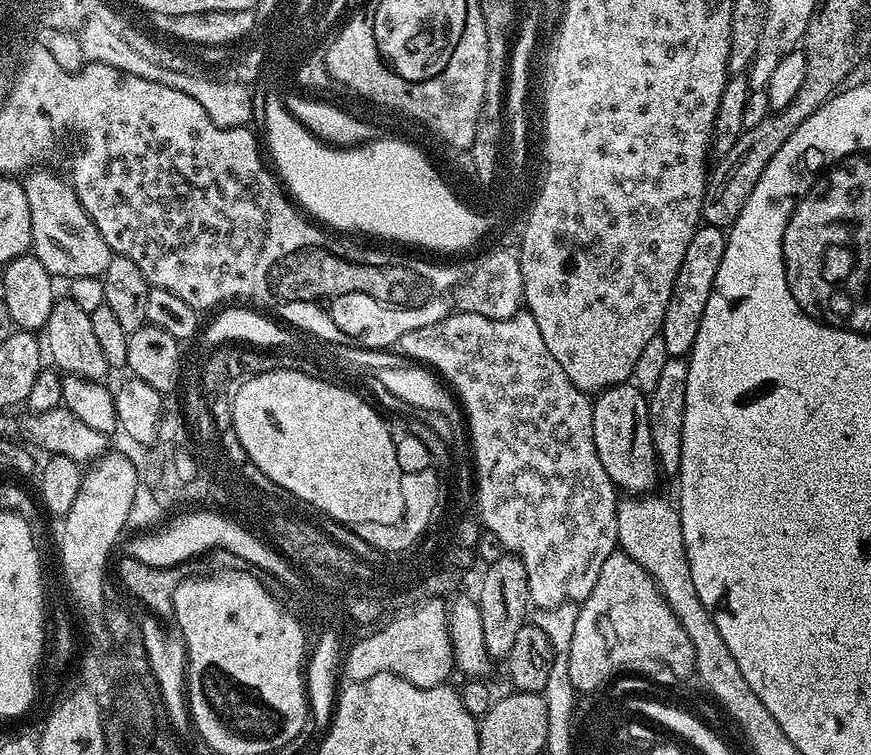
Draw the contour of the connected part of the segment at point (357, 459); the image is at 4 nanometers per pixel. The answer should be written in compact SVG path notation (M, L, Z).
M278 369L275 372L257 372L250 375L235 389L232 398L232 421L234 430L238 434L238 442L250 454L254 466L266 474L278 486L282 486L292 495L305 500L307 504L313 504L317 513L323 514L333 521L340 521L344 525L350 525L352 522L386 522L387 520L396 520L400 516L400 494L399 474L397 469L397 457L395 442L393 440L394 432L384 425L384 420L379 416L377 409L354 392L351 388L332 385L330 382L319 380L317 377L307 376L306 373L294 372L290 369Z

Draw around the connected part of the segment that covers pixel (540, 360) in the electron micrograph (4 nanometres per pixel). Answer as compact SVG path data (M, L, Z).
M459 310L453 311L444 320L434 322L430 326L422 326L422 330L406 330L398 345L401 357L427 366L435 370L450 385L451 391L458 397L464 412L468 415L466 432L470 437L471 458L474 461L474 481L476 502L479 508L479 523L484 523L495 541L501 543L505 553L517 556L526 566L526 582L528 583L528 599L537 609L557 608L563 604L579 605L594 590L594 582L598 582L598 574L602 570L602 562L617 551L618 522L616 521L616 505L618 489L610 482L610 474L602 466L602 458L598 458L598 450L594 446L594 422L592 421L592 400L589 393L578 390L570 378L566 378L566 370L558 366L558 358L546 350L546 342L542 342L542 334L538 331L538 322L526 310L509 320L482 318L482 314L470 314Z

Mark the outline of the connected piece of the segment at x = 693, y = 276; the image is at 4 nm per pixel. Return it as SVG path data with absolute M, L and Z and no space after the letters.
M712 224L697 228L690 246L686 246L686 258L678 266L678 278L674 278L674 290L670 290L670 302L666 302L666 318L660 327L662 342L666 342L669 357L684 358L691 353L694 338L698 338L698 326L702 326L702 314L706 314L706 301L714 290L714 278L718 278L722 266L722 254L728 248L726 232Z

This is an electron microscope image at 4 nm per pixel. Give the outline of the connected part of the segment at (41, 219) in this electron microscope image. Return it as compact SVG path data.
M40 166L29 171L22 183L26 194L26 203L30 206L30 226L32 227L31 255L46 266L54 278L86 278L87 276L103 277L110 258L114 255L112 248L98 234L98 226L86 214L78 202L76 191L67 179L56 172L47 172L47 167Z

